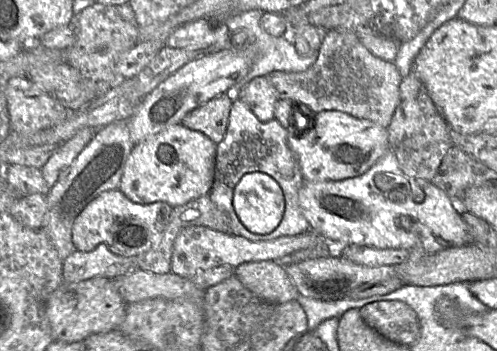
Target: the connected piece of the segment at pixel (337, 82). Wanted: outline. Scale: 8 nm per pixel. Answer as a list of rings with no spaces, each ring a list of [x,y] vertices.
[[[357,30],[327,31],[318,58],[303,72],[274,72],[268,75],[281,100],[300,102],[315,113],[341,111],[388,127],[400,101],[402,76],[393,62],[374,56],[361,42]]]

